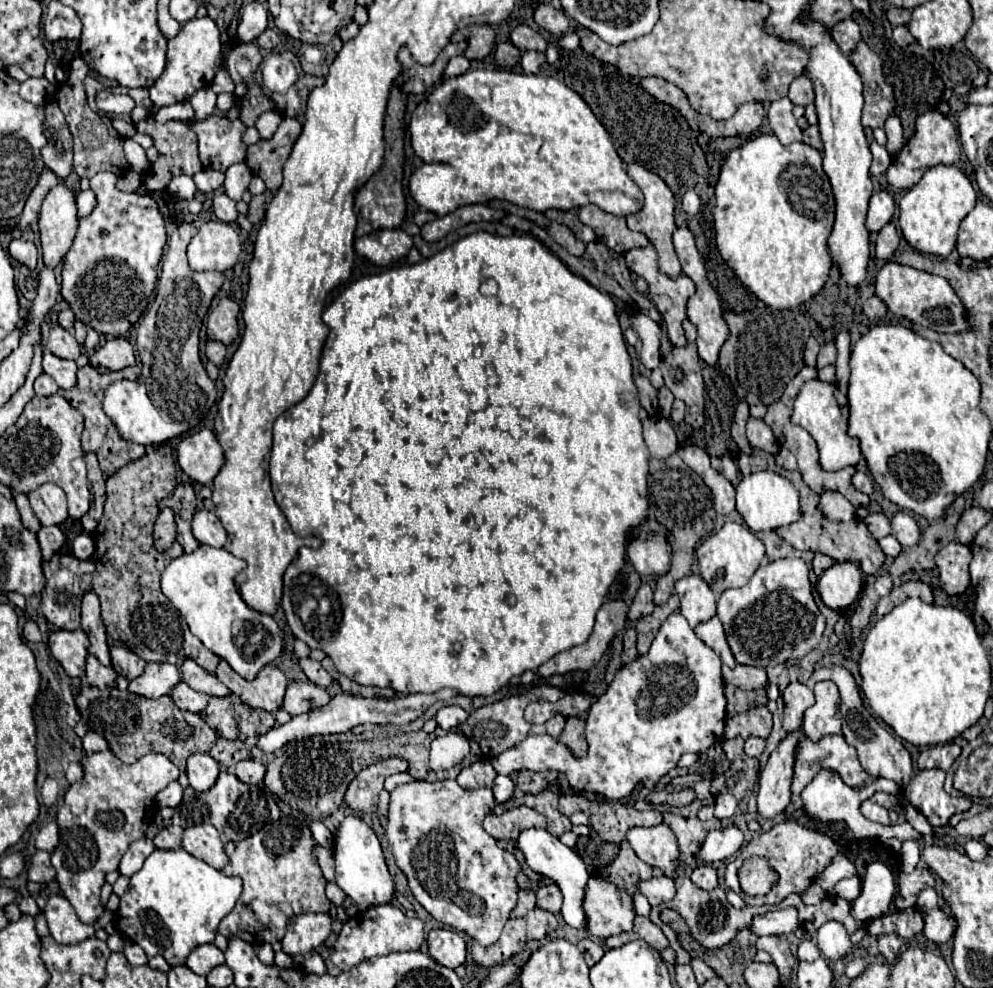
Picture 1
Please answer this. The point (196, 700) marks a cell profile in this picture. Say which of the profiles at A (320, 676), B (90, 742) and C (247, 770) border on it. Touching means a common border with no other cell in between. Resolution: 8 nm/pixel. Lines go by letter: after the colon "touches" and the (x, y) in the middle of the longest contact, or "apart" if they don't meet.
A: apart
B: apart
C: apart

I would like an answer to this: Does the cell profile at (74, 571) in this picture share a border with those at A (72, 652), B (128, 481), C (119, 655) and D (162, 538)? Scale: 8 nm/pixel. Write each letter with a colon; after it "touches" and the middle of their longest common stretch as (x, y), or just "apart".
A: touches (69, 629)
B: touches (93, 573)
C: apart
D: apart

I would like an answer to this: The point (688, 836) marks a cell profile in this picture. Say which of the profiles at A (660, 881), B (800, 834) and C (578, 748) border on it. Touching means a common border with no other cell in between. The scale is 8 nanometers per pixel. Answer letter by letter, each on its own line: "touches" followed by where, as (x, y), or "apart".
A: apart
B: apart
C: apart

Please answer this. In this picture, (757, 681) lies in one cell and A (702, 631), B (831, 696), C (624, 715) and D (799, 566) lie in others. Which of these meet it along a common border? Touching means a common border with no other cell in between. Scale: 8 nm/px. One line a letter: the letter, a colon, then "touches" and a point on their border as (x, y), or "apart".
A: touches (729, 665)
B: apart
C: touches (721, 675)
D: touches (750, 665)

